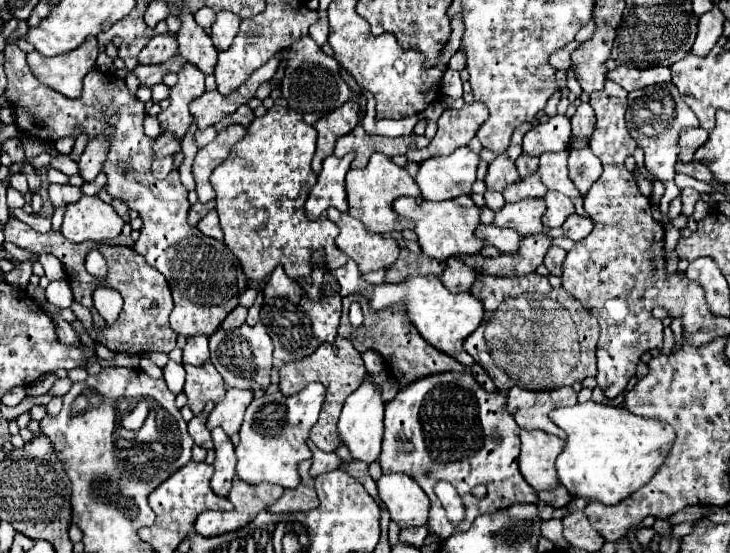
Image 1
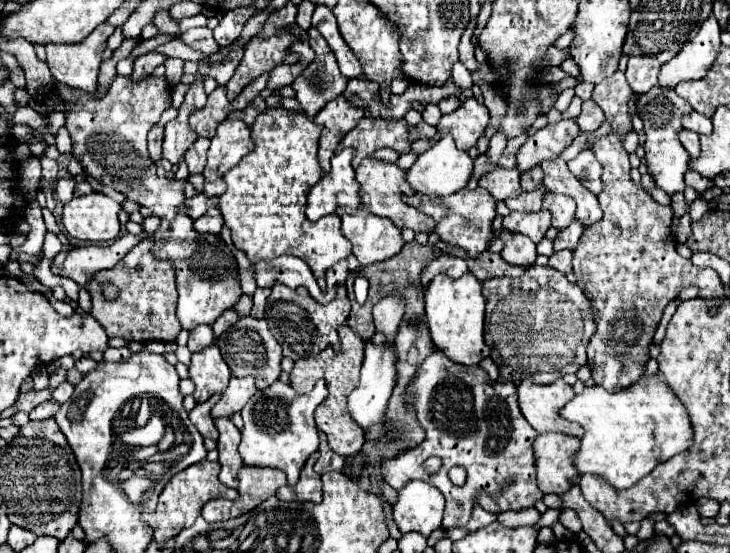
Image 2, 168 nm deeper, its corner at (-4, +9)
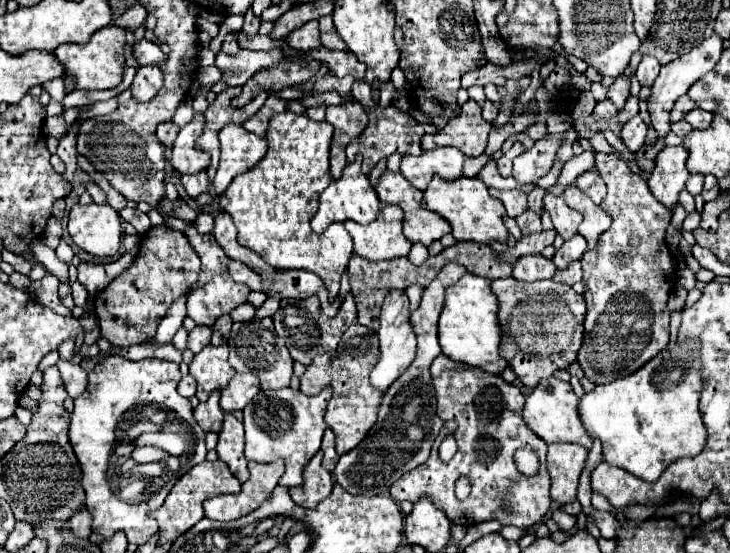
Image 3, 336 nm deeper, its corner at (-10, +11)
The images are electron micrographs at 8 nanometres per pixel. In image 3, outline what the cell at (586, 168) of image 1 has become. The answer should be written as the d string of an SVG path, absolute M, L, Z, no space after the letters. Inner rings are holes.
M587 170L583 174L577 176L575 184L579 188L583 188L583 192L595 202L595 204L601 204L601 200L605 198L605 192L607 192L607 186L601 178L601 174L597 170Z

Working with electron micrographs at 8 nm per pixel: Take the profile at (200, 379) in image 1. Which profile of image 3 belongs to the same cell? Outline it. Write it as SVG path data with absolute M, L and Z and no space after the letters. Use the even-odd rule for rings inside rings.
M227 344L221 346L205 346L199 354L195 354L193 362L189 364L189 374L197 380L197 398L205 402L213 390L223 390L229 380L235 376L235 370L227 362L229 348Z

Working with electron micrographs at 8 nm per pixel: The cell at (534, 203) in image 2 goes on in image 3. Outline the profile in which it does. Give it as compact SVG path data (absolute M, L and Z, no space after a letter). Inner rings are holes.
M527 208L523 214L517 216L517 224L519 224L523 234L531 234L531 232L539 232L541 230L541 218L531 208Z

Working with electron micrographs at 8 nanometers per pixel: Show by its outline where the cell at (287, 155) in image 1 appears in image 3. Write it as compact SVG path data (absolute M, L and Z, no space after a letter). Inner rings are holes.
M293 112L275 114L269 120L269 128L267 128L269 150L265 158L261 158L259 164L255 164L251 170L239 174L229 184L229 188L219 196L219 204L233 218L239 232L237 240L241 246L247 246L249 250L257 252L267 264L275 268L303 268L317 274L325 282L329 290L329 300L333 302L335 296L339 294L339 278L353 256L353 241L343 224L329 224L323 234L315 234L309 226L311 216L318 210L317 198L323 192L323 188L327 188L327 184L331 182L331 174L329 174L331 136L333 136L333 128L329 122L315 122L303 114L293 114Z

